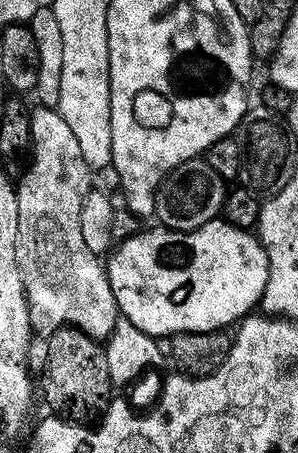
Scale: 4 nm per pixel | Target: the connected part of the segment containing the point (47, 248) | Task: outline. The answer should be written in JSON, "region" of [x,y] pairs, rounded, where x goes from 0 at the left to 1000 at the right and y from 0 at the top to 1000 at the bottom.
{"region":[[[144,236],[111,238],[104,243],[104,269],[107,316],[101,353],[91,358],[87,371],[77,375],[77,384],[54,408],[54,437],[60,439],[60,545],[54,547],[54,570],[60,572],[60,598],[74,607],[81,649],[94,662],[111,737],[134,740],[138,735],[138,740],[158,740],[195,731],[215,717],[245,717],[252,726],[268,726],[292,744],[359,748],[369,744],[396,702],[383,642],[369,634],[369,616],[362,614],[352,578],[339,574],[326,558],[302,554],[302,545],[289,545],[289,536],[275,528],[275,510],[262,501],[262,475],[275,475],[275,439],[289,439],[302,415],[302,402],[295,402],[295,389],[302,389],[295,362],[289,360],[289,351],[275,351],[275,333],[262,325],[262,305],[252,302],[248,289],[235,289],[235,278],[225,276],[221,263],[208,263],[208,254],[191,243],[151,241]]]}

